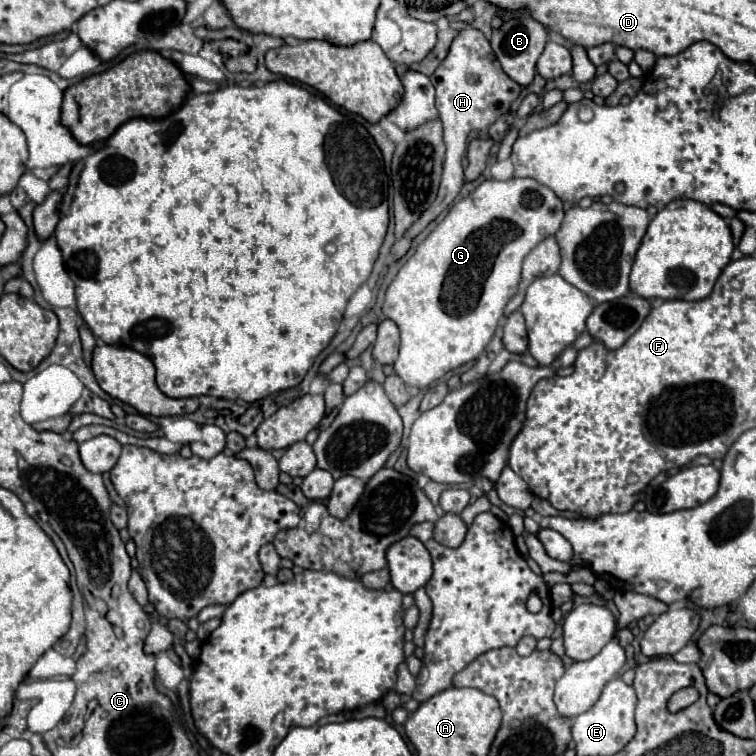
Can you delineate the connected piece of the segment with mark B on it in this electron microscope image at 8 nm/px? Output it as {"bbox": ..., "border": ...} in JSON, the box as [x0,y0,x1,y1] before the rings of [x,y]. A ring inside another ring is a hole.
{"bbox":[491,14,547,86],"border":[[[521,14],[517,18],[505,20],[497,30],[493,30],[491,44],[493,44],[493,52],[495,52],[497,60],[501,62],[503,70],[507,72],[507,76],[511,76],[521,86],[529,86],[535,76],[535,62],[547,44],[547,30],[543,24],[533,20],[529,14]]]}

